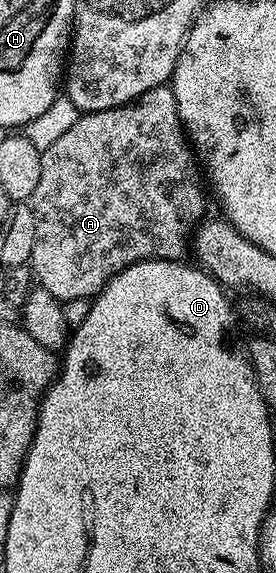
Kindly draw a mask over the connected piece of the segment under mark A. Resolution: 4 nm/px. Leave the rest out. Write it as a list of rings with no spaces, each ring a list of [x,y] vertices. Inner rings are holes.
[[[165,84],[158,88],[150,88],[150,92],[146,92],[141,98],[136,99],[135,102],[129,102],[126,106],[115,106],[93,114],[81,113],[73,126],[66,128],[66,132],[62,132],[62,136],[58,136],[58,140],[54,140],[50,148],[42,151],[40,159],[42,160],[42,176],[38,176],[38,188],[34,188],[30,199],[34,212],[34,252],[30,269],[39,289],[50,292],[60,299],[61,303],[79,298],[89,300],[95,298],[112,277],[130,264],[150,260],[178,262],[185,257],[184,253],[186,255],[189,253],[190,239],[205,217],[204,190],[206,194],[206,186],[202,181],[202,170],[198,165],[197,155],[181,127],[178,104],[174,100],[171,85]]]

